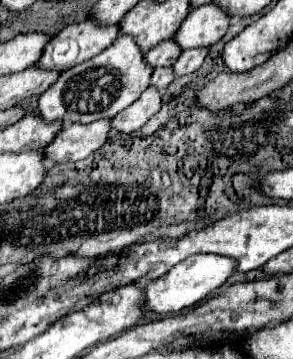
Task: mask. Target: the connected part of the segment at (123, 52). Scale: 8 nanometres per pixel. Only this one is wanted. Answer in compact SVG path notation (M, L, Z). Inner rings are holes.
M118 36L112 46L102 54L76 64L74 68L60 74L60 78L38 96L38 112L44 122L62 122L62 124L90 124L94 120L110 120L124 108L128 108L146 88L152 68L144 64L144 54L136 48L136 42L130 36Z

